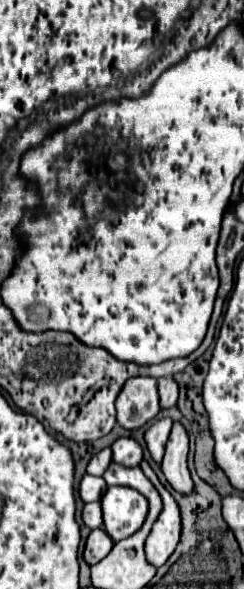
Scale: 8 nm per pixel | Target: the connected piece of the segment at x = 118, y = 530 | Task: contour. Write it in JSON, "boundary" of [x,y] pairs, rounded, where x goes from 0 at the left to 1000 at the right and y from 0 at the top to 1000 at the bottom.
{"boundary":[[[443,825],[418,846],[426,900],[467,920],[566,903],[607,876],[607,849],[525,825]]]}

